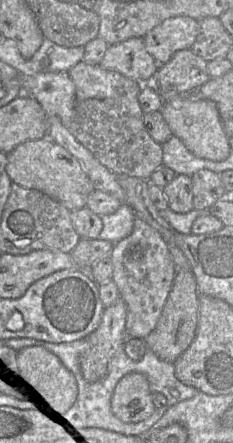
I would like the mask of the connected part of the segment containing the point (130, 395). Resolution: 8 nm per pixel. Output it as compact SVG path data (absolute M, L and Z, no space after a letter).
M139 371L126 373L117 383L111 399L111 410L125 422L139 422L157 409L148 376Z

